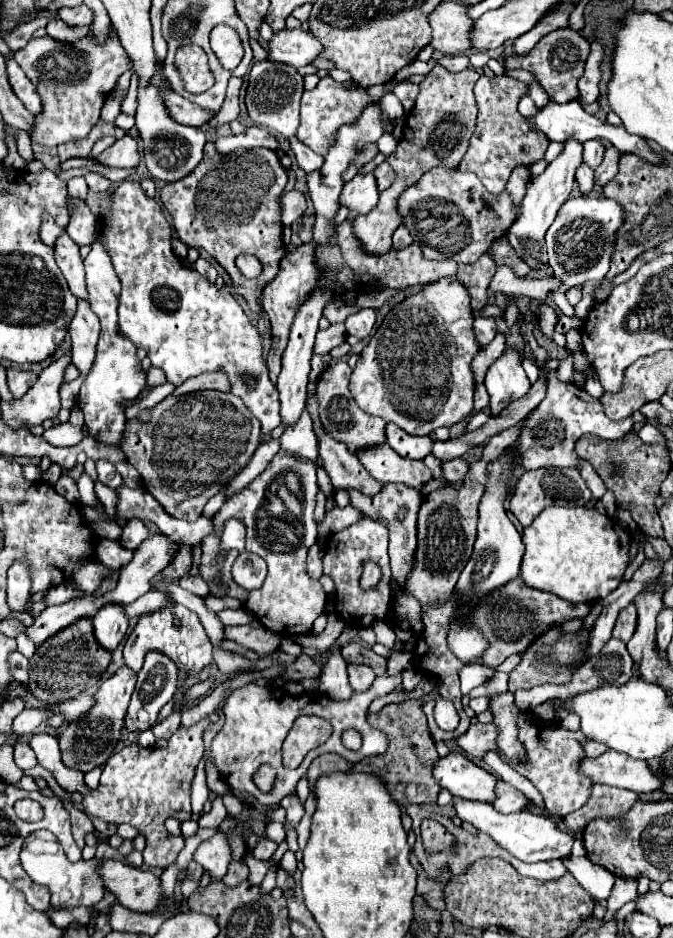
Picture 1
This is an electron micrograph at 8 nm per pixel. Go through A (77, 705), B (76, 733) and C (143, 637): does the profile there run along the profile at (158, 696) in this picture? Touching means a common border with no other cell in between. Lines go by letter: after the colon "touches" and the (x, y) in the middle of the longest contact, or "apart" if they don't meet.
A: apart
B: touches (129, 701)
C: touches (163, 654)

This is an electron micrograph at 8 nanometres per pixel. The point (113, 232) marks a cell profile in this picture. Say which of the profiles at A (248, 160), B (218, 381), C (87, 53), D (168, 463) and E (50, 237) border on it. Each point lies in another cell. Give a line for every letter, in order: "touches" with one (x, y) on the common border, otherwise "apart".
A: touches (163, 209)
B: touches (206, 372)
C: apart
D: touches (248, 409)
E: apart

